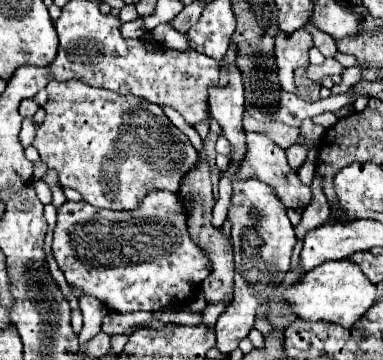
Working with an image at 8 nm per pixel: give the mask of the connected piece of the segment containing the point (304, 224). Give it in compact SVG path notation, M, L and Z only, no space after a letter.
M318 172L314 174L314 180L312 180L312 200L310 204L306 206L304 214L302 214L302 220L298 226L294 226L294 232L296 236L302 240L304 234L308 234L308 230L312 228L318 228L320 224L326 224L330 220L330 204L324 196L324 190L322 190L322 178L318 176Z

